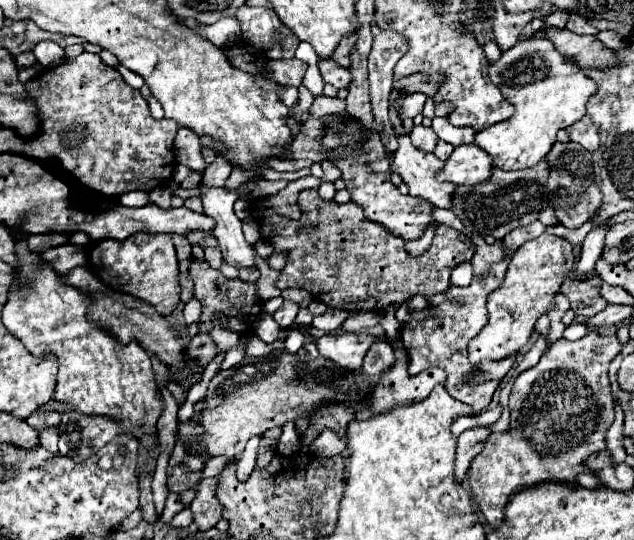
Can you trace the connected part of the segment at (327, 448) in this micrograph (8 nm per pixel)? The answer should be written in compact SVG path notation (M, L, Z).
M322 429L320 437L314 439L310 445L310 453L322 455L322 457L332 457L342 451L344 451L344 439L334 435L330 429Z

